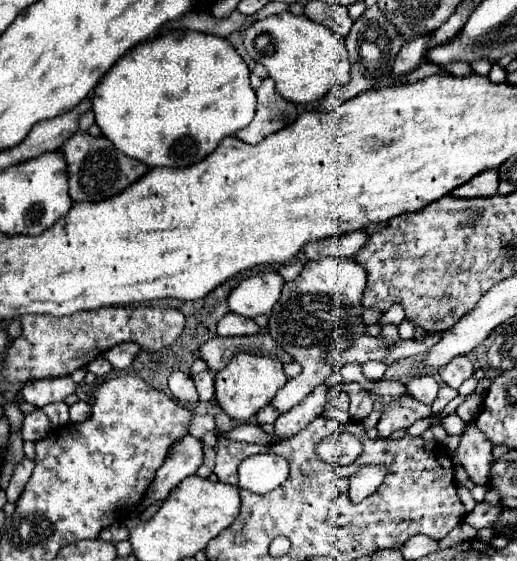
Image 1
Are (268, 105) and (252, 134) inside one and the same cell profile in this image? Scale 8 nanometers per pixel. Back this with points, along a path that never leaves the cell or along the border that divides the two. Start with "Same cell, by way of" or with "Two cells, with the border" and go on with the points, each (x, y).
Same cell, by way of (256, 120)

